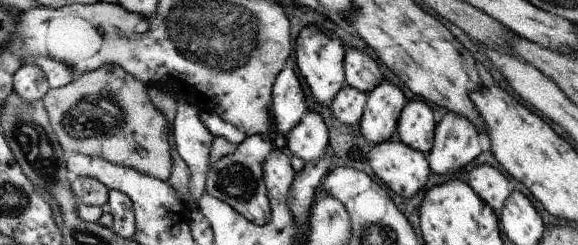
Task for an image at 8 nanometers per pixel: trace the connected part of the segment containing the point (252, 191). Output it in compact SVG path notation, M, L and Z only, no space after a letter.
M271 135L247 136L244 142L236 146L235 152L211 165L205 182L205 193L228 203L229 207L240 213L247 221L258 226L267 225L271 219L271 208L262 178L261 165L273 149L274 141Z

